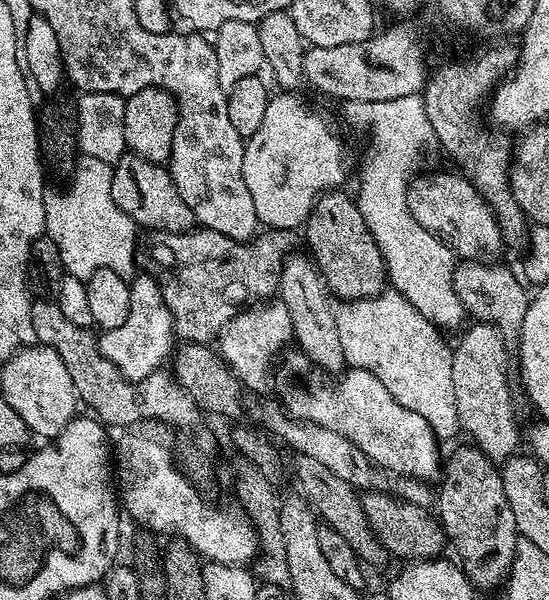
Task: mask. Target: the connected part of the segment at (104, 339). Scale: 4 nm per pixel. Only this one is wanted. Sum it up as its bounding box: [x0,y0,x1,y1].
[98,273,174,380]

